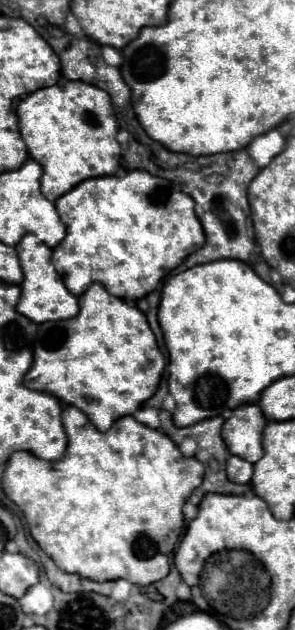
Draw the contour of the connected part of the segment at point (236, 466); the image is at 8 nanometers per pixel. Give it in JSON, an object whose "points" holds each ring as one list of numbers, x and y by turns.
{"points":[[230,456,226,462,226,474,228,474,228,480,236,484,248,484,252,478,252,464,238,456]]}

